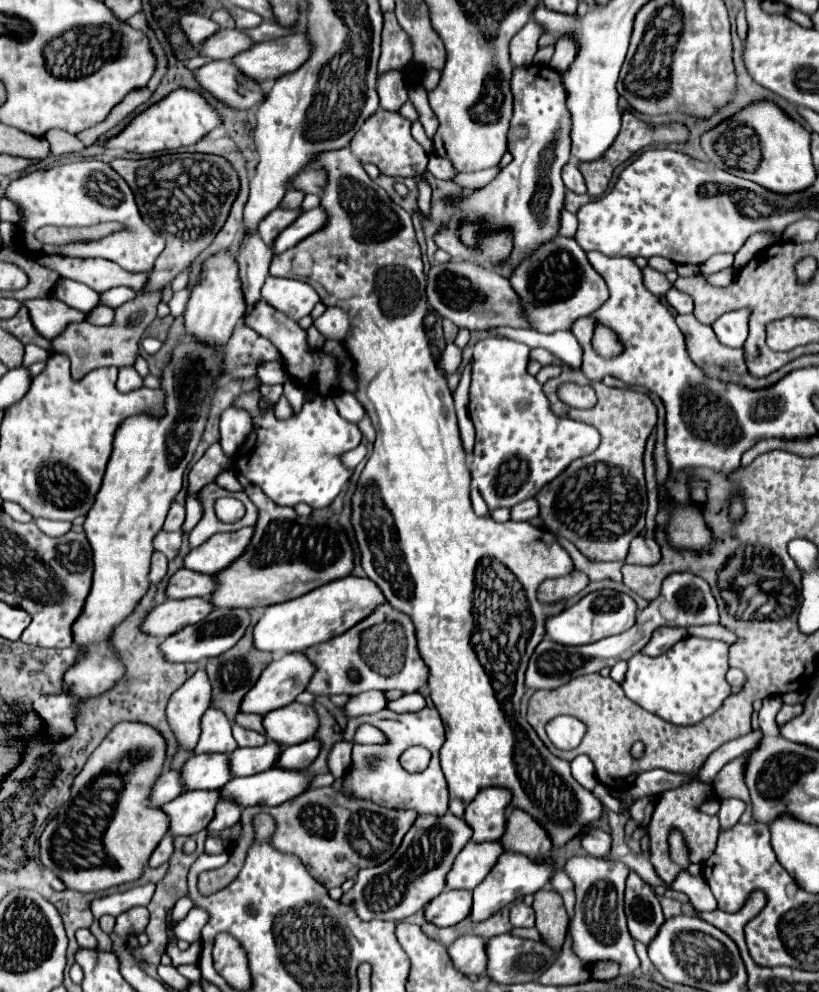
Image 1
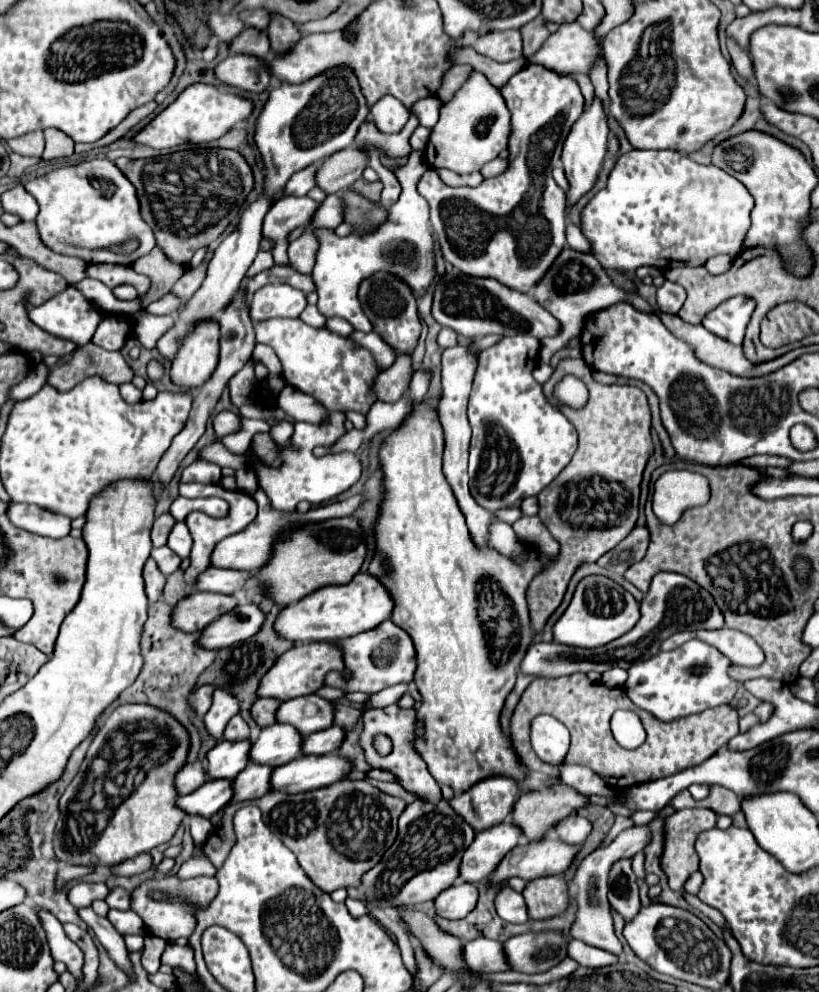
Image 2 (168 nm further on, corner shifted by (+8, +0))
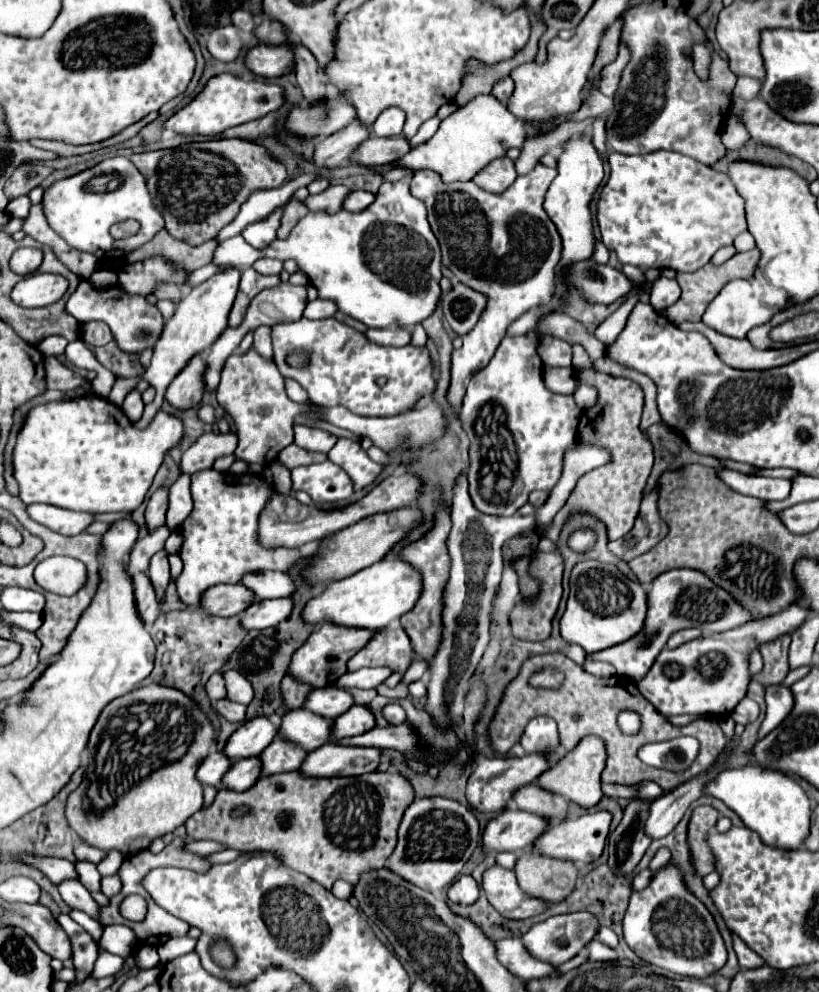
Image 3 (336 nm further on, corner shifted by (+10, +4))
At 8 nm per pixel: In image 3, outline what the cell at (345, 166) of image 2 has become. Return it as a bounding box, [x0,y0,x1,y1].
[352,138,410,164]

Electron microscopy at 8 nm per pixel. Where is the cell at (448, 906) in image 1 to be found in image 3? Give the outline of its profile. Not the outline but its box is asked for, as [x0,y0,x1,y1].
[448,876,480,904]

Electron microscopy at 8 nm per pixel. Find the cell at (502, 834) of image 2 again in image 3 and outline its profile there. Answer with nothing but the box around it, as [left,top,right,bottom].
[482,808,550,852]

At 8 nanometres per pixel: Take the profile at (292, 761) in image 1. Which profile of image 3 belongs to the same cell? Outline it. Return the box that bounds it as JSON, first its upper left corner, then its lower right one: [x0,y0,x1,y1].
[332,706,376,738]

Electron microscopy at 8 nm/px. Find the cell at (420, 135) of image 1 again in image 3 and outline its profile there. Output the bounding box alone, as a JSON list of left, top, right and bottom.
[410,116,440,146]

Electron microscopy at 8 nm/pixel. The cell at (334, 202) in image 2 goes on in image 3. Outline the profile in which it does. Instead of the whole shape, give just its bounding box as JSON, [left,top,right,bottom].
[344,190,376,212]

